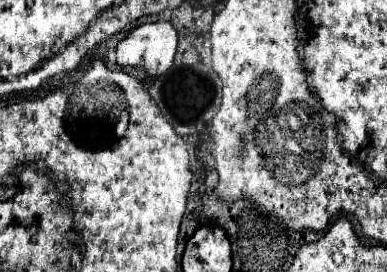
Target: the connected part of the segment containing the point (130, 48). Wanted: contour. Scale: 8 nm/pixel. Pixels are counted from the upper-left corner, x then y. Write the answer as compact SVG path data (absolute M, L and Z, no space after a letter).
M161 19L129 31L117 45L117 65L139 67L151 75L163 75L171 69L177 51L177 29Z

